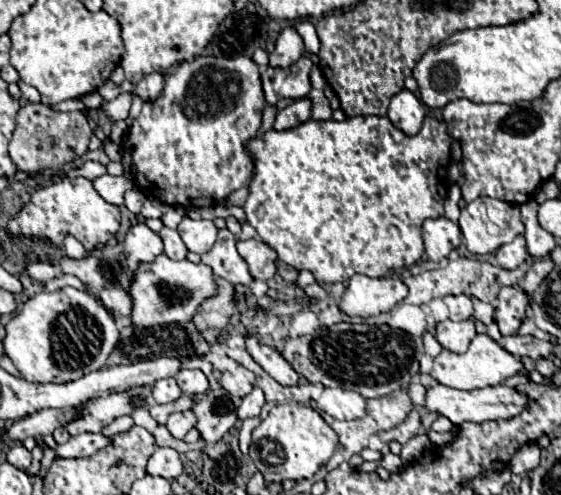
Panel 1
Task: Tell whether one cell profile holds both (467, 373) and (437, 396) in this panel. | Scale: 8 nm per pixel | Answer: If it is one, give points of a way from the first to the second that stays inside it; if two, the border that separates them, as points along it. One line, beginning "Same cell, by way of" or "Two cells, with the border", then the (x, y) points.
Two cells, with the border (439, 384), (449, 386), (449, 388), (457, 388), (457, 390), (471, 391), (486, 388), (487, 386), (498, 386), (503, 383)

